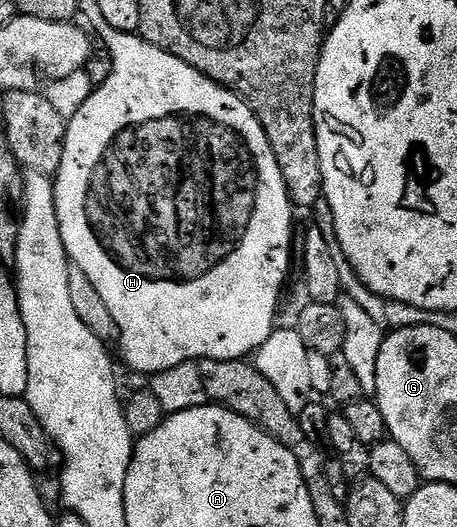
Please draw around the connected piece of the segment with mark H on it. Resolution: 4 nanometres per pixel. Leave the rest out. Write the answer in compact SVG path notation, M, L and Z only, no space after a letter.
M112 32L108 36L107 41L105 41L105 47L109 51L109 55L113 55L113 75L109 75L109 79L105 79L105 83L94 86L89 99L85 99L85 103L81 103L81 111L77 111L77 115L73 115L67 121L67 134L63 144L61 167L59 172L54 174L53 177L57 219L61 227L61 239L65 243L65 251L68 258L72 266L80 268L81 271L85 271L85 275L89 275L89 283L93 283L93 287L97 287L97 292L101 295L101 300L105 303L105 307L109 307L109 315L113 315L113 323L118 333L117 346L119 345L120 351L123 352L124 363L133 372L154 375L161 371L169 371L169 367L177 367L177 363L189 363L190 361L198 363L205 359L241 361L250 358L252 354L263 346L265 339L269 339L269 335L274 333L277 328L275 316L279 313L279 300L283 297L283 284L286 283L287 272L291 269L291 209L293 210L293 202L287 194L287 184L281 175L281 167L277 163L273 147L269 143L269 139L265 135L257 115L253 115L253 111L236 93L229 91L224 85L217 84L213 79L201 75L201 71L189 67L189 63L181 63L181 59L177 59L173 55L169 55L169 51L149 43L144 37L139 36L138 32Z

